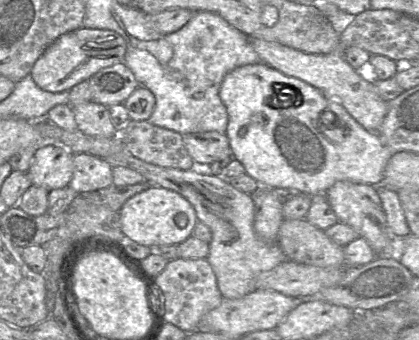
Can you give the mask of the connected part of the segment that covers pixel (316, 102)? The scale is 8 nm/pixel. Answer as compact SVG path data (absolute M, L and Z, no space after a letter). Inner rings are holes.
M261 61L237 67L227 73L221 83L219 97L228 113L226 135L232 156L242 163L246 173L260 186L309 196L324 196L324 193L338 181L372 186L382 183L386 164L393 152L377 133L360 125L338 100L328 99L311 84L288 76ZM324 110L336 113L344 126L328 128L322 125L320 115Z

